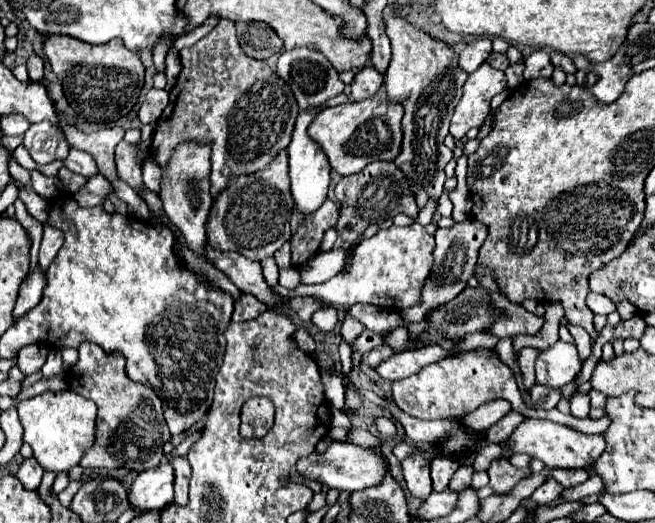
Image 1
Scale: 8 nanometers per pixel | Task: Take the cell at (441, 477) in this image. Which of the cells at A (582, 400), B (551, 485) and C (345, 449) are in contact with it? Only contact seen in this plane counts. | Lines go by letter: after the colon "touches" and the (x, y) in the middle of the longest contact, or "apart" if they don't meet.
A: apart
B: apart
C: apart

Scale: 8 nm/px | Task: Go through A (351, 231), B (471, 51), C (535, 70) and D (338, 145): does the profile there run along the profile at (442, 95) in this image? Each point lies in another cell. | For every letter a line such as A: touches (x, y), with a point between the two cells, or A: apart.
A: touches (408, 184)
B: touches (458, 64)
C: apart
D: touches (401, 119)

